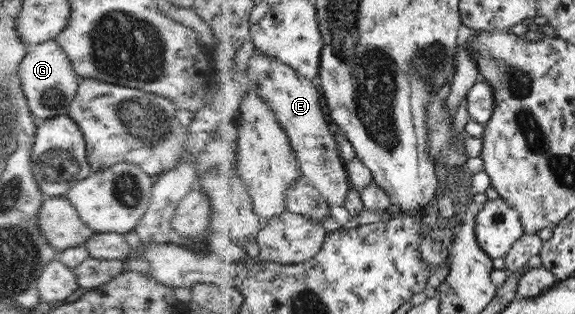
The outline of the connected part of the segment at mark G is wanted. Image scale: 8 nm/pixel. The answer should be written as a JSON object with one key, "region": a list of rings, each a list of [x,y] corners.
{"region":[[[55,38],[32,45],[23,56],[18,67],[23,94],[35,122],[61,117],[69,113],[71,101],[77,95],[81,79],[73,69],[72,63]]]}

